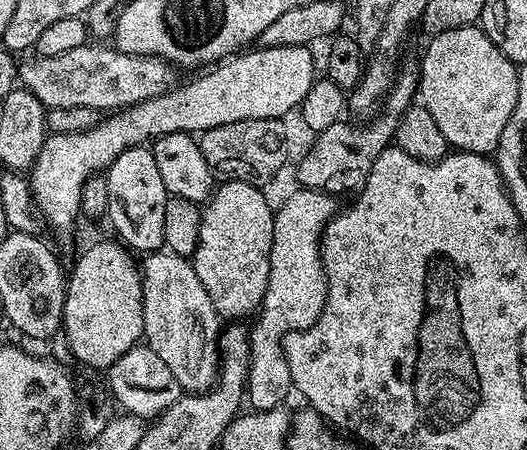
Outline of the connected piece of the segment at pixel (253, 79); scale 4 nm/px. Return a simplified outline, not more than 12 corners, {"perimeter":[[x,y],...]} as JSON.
{"perimeter":[[309,45],[250,48],[187,86],[50,134],[28,174],[68,233],[85,182],[129,146],[285,119],[316,81]]}

